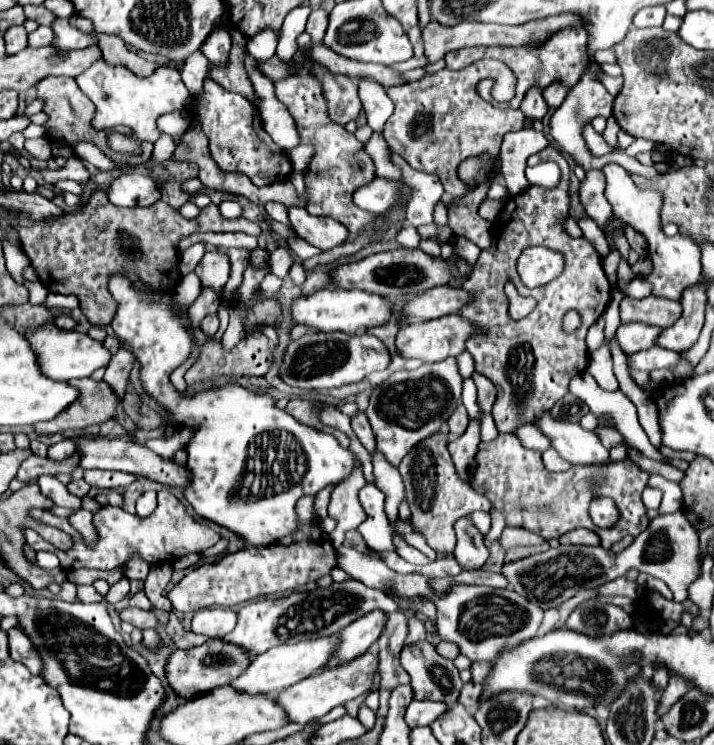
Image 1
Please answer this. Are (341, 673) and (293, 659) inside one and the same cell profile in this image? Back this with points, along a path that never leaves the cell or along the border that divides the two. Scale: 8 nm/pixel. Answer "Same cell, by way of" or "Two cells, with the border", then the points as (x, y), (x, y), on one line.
Two cells, with the border (276, 696), (286, 690), (286, 688), (297, 684), (300, 680), (326, 667)

